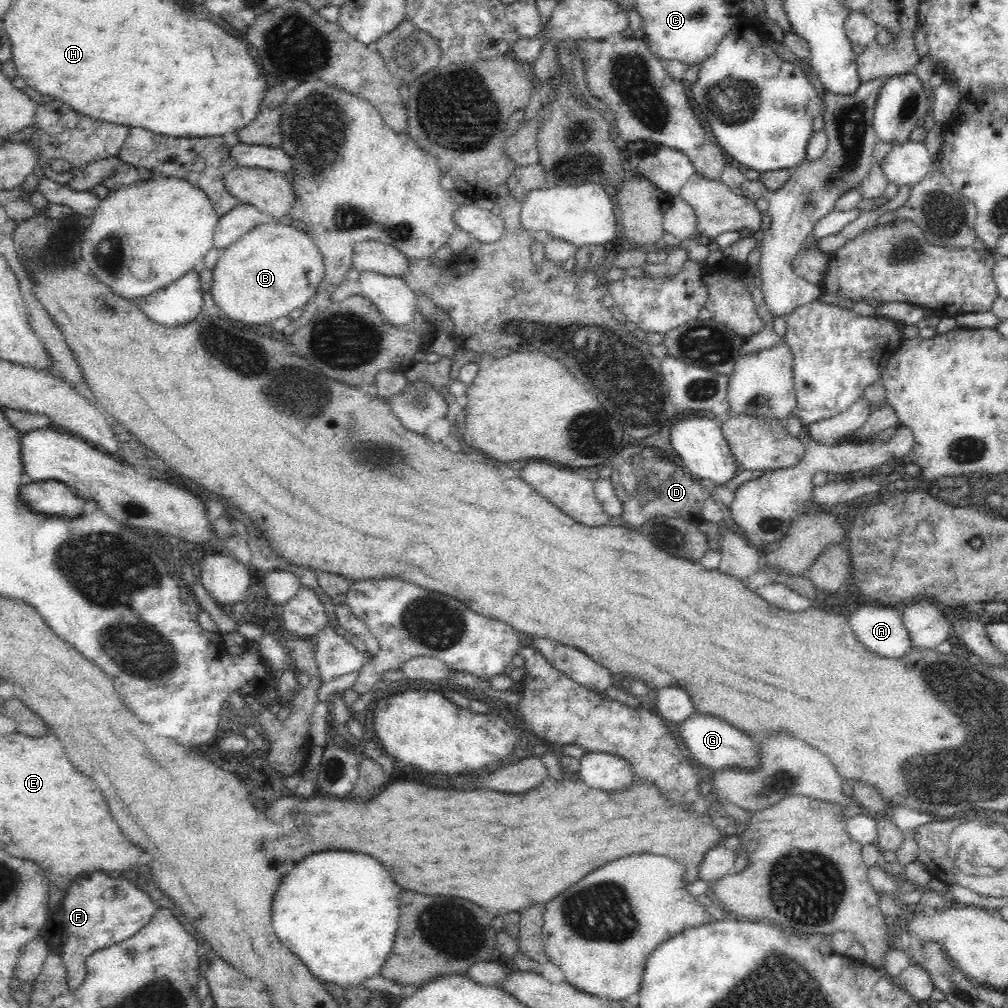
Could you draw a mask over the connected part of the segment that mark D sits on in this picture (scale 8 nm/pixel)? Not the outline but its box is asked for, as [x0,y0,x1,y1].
[610,446,708,528]

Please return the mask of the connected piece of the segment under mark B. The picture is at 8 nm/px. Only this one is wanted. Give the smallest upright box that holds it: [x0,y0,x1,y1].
[209,221,324,324]

